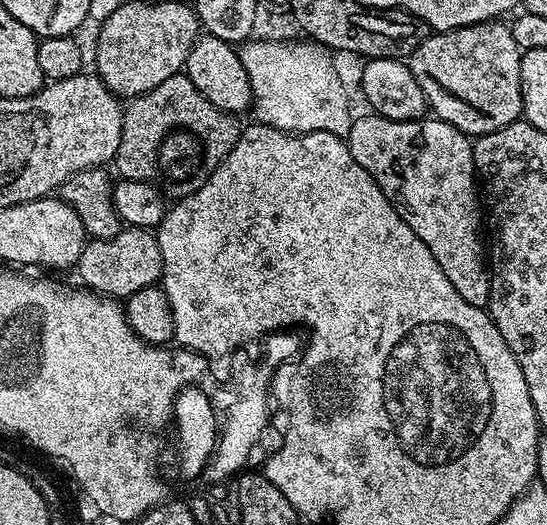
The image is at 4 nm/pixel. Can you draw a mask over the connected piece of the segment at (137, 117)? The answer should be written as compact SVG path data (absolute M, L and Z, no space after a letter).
M179 73L174 76L167 77L166 81L155 85L154 89L150 89L144 95L133 98L131 102L124 107L124 120L122 121L122 141L118 145L118 153L114 160L115 174L122 179L133 179L134 181L146 181L147 183L156 183L165 196L171 197L173 200L179 201L184 199L190 193L194 193L198 189L202 189L202 185L206 185L206 181L210 177L210 173L214 173L214 169L218 169L218 165L230 153L230 149L234 149L234 145L240 139L242 134L241 124L236 124L237 116L235 114L218 109L218 105L210 105L210 101L206 101L206 97L202 97L202 93L198 93L198 89L194 89L194 81L190 81L187 75Z

